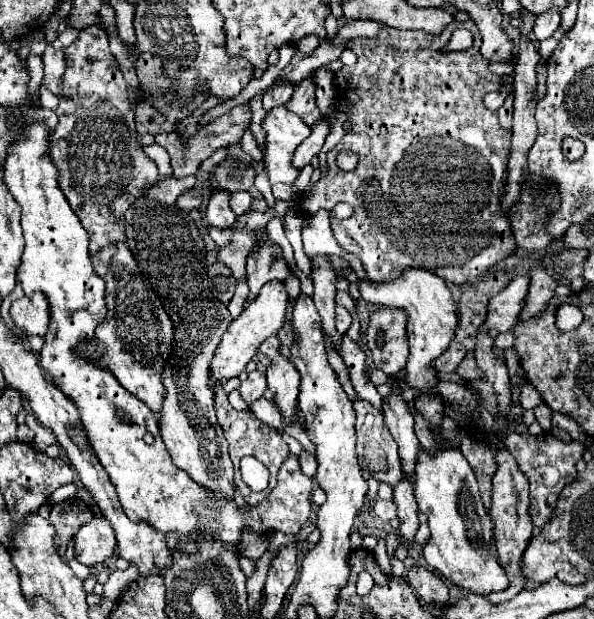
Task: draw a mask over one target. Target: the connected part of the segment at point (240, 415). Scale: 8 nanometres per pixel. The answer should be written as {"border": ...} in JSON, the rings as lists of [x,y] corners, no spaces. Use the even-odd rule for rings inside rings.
{"border":[[[223,386],[215,388],[215,412],[217,412],[217,418],[219,418],[219,426],[223,428],[223,434],[229,442],[229,456],[231,456],[233,464],[237,466],[243,456],[255,456],[259,462],[263,462],[269,468],[269,472],[271,472],[269,488],[273,488],[275,482],[277,482],[277,472],[279,472],[279,468],[283,466],[283,462],[287,460],[287,454],[289,454],[289,446],[285,444],[281,432],[277,432],[275,428],[263,424],[249,408],[237,412],[229,404],[227,392],[223,390]]]}

